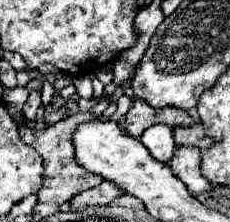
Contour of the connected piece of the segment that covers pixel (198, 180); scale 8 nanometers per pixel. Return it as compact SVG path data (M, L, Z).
M179 146L169 160L169 166L173 168L173 174L189 188L191 194L209 192L213 186L211 182L201 174L201 150L195 146Z

